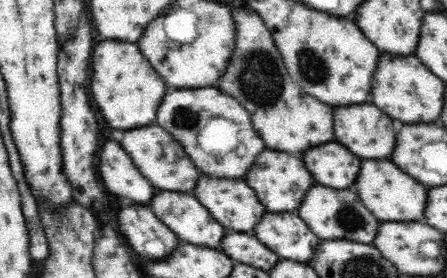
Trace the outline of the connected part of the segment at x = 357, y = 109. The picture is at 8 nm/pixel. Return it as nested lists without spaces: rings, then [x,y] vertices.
[[[357,104],[357,106],[343,106],[335,108],[335,134],[337,140],[347,146],[353,154],[367,158],[367,160],[385,160],[391,158],[397,142],[395,120],[383,114],[373,104]]]

